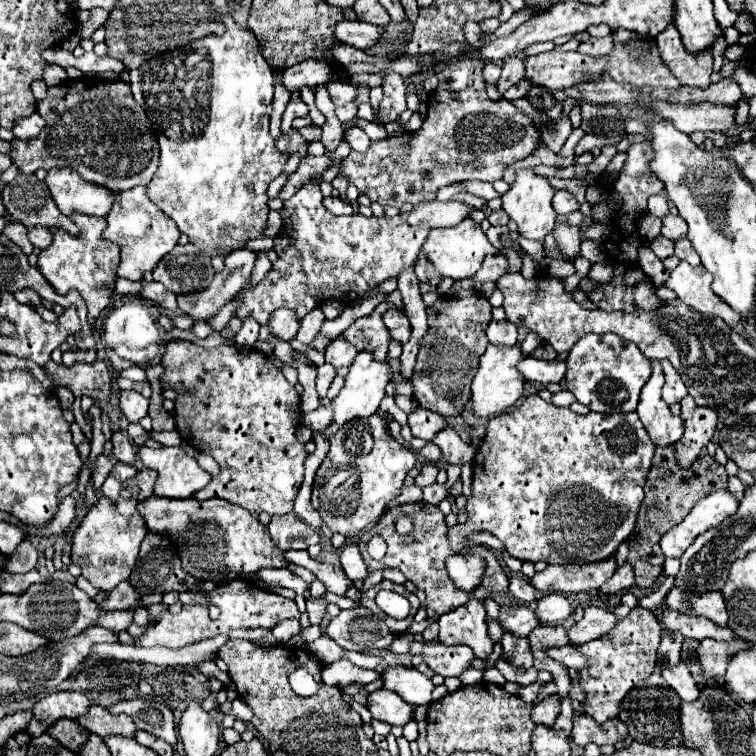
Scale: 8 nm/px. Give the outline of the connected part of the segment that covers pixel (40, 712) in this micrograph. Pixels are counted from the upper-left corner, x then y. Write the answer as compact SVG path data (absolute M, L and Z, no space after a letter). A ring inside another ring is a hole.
M54 692L34 704L32 708L34 718L28 726L28 732L30 736L40 736L46 732L48 726L52 726L60 718L74 720L80 714L86 714L88 706L90 706L90 700L80 692Z

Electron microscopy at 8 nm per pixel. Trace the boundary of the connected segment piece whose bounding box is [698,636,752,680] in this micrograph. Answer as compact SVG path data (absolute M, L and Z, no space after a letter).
M734 636L732 640L702 640L698 646L698 660L702 664L702 672L708 680L712 680L714 676L722 676L726 672L726 664L728 658L736 652L736 650L744 650L750 648L752 644Z

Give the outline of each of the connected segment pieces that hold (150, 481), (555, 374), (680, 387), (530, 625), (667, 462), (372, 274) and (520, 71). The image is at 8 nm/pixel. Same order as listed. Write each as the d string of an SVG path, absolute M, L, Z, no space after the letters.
M142 468L134 478L130 478L130 480L124 482L124 488L138 486L138 488L140 488L138 498L140 498L140 500L146 500L146 498L150 498L150 496L154 494L154 482L156 482L156 470Z
M528 356L518 362L518 370L530 382L548 384L548 382L560 382L564 378L566 366L564 366L564 362L556 362L556 360L546 362L546 360L536 360L536 358Z
M662 360L662 368L664 368L664 374L666 374L666 384L664 384L664 390L662 390L662 398L666 400L666 404L680 402L688 394L680 374L672 368L672 364L668 360Z
M489 594L484 600L484 606L486 606L486 612L488 612L488 620L500 620L506 632L528 636L536 626L540 626L536 612L528 604L498 606Z
M658 446L656 456L650 468L650 474L646 478L646 498L640 506L636 528L630 536L630 556L628 560L634 566L636 574L636 586L640 588L650 588L656 578L662 574L662 564L664 564L664 554L660 552L660 538L664 532L668 532L672 526L680 524L686 514L692 510L692 506L710 494L712 490L726 488L728 474L722 464L716 462L710 454L702 454L692 462L690 468L682 468L676 462L676 446Z
M306 184L284 202L284 228L280 236L274 238L278 260L272 264L272 270L266 274L266 278L252 290L250 284L244 286L240 292L244 302L236 310L236 316L252 316L260 324L266 324L270 314L280 306L294 308L298 318L304 318L320 302L330 298L346 304L354 302L376 284L388 278L398 278L404 270L410 270L418 260L430 228L458 226L472 210L474 208L464 202L432 200L422 202L408 214L398 214L394 218L364 218L360 214L334 216L324 210L318 184Z
M522 56L506 58L504 66L502 66L502 76L498 80L498 92L504 94L510 86L524 80L524 72L526 72L526 68L524 68L524 58Z

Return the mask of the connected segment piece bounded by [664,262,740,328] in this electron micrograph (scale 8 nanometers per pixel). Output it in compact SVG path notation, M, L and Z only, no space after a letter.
M680 262L672 272L670 278L664 282L666 288L674 290L676 296L682 302L688 302L694 310L708 314L708 316L720 316L728 326L736 326L740 322L740 316L730 310L728 304L720 302L716 294L710 290L712 276L704 270L704 266L690 266L688 262Z

